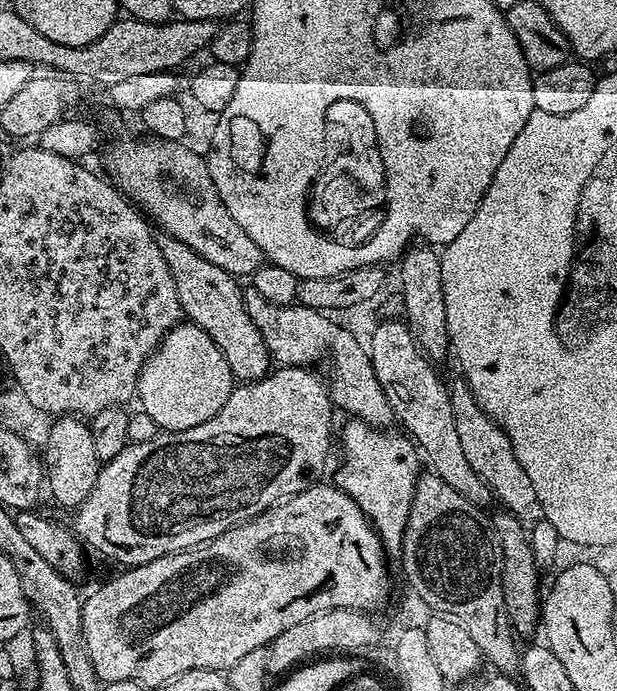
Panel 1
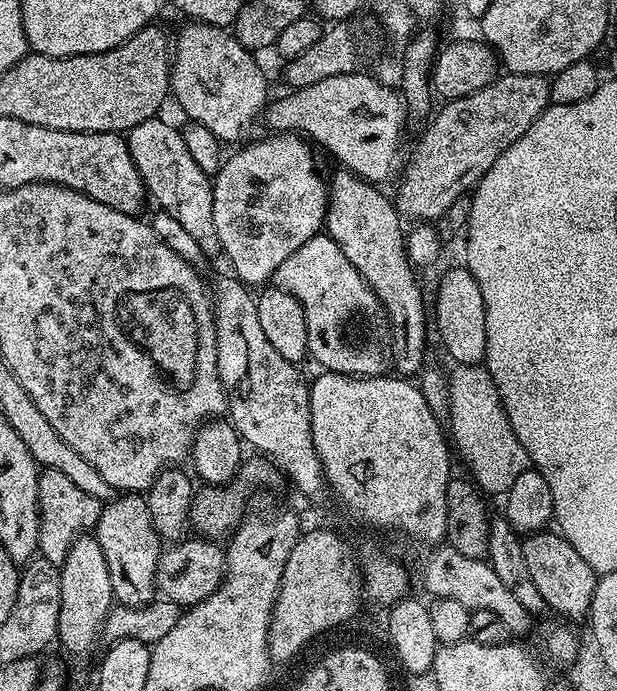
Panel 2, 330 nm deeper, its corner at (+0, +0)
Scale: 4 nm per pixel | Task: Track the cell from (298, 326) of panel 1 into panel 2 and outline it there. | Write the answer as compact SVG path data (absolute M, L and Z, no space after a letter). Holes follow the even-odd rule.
M160 119L142 122L126 133L130 158L134 158L134 166L138 166L147 195L160 203L157 204L159 211L170 214L170 218L178 218L178 223L193 236L194 242L198 242L205 257L220 256L222 249L218 230L214 230L214 198L209 173L203 172L198 162L190 158L183 131Z

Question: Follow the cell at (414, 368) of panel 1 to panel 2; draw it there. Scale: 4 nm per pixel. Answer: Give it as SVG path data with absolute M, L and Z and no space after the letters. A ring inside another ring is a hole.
M336 171L340 172L333 174L328 194L327 235L380 299L390 329L391 367L405 377L415 377L426 364L424 351L428 348L430 328L424 323L427 320L429 323L430 316L424 313L424 292L416 281L417 269L408 258L406 232L400 229L402 217L395 203L389 197L387 200L377 185L369 184L353 172Z

